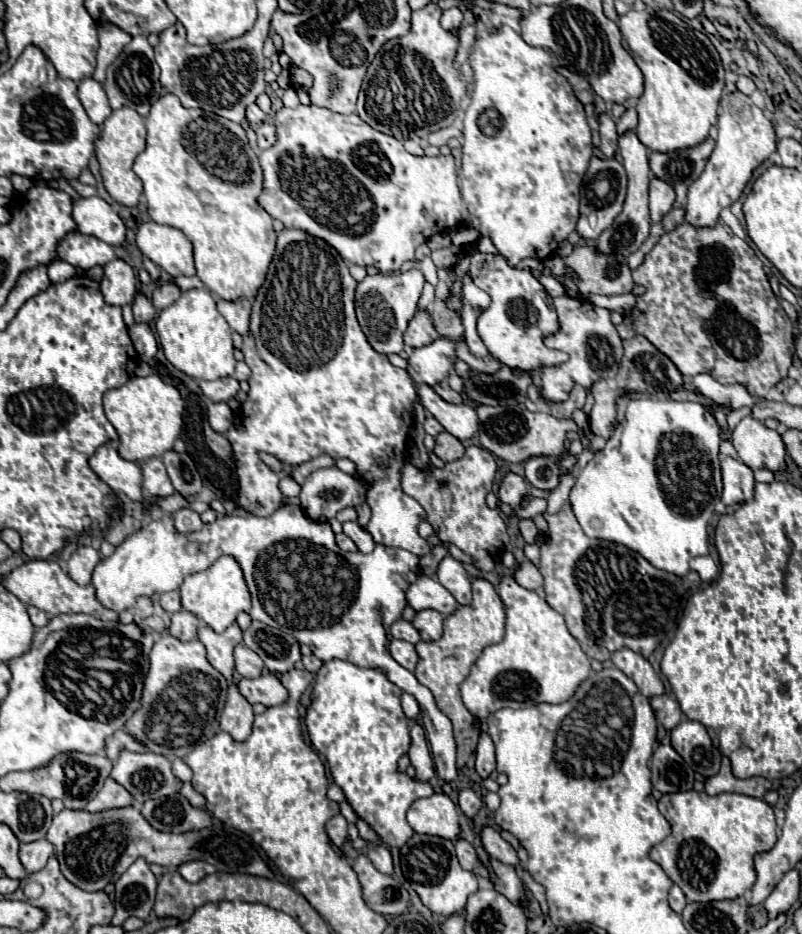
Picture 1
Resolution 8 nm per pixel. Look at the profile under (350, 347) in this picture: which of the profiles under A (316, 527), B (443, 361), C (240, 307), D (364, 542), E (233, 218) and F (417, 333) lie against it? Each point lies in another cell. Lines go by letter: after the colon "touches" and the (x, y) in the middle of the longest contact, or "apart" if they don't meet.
A: touches (399, 547)
B: touches (410, 376)
C: touches (249, 315)
D: touches (371, 535)
E: touches (267, 267)
F: apart

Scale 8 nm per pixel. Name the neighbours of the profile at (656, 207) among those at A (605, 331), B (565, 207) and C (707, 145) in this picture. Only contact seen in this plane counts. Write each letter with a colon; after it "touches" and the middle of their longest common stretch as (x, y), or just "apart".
A: apart
B: apart
C: touches (669, 182)

